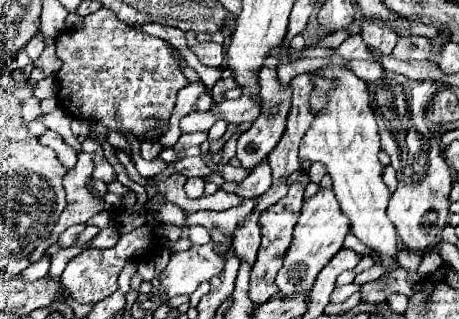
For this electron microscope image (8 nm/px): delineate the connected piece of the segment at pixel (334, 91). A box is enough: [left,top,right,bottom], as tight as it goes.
[300,55,400,273]

